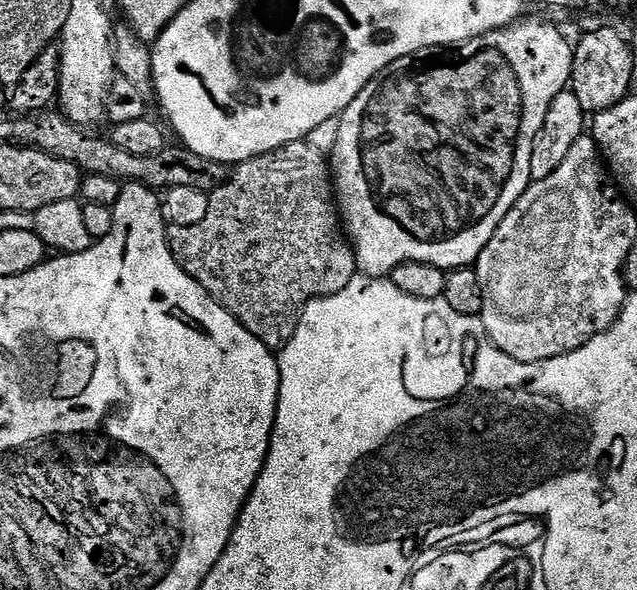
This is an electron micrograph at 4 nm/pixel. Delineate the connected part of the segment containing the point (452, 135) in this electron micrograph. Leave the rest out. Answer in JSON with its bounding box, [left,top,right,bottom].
[331,18,574,278]

